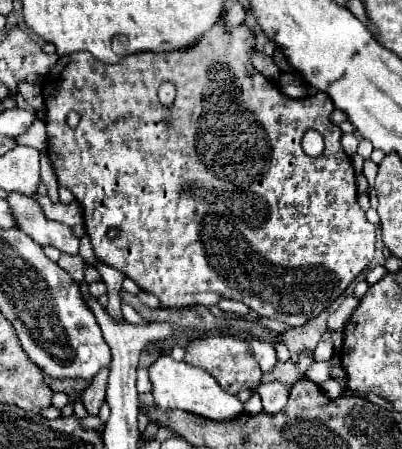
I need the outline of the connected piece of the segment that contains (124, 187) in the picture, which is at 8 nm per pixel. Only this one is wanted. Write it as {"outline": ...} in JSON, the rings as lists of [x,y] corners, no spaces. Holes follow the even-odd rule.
{"outline":[[[221,18],[191,50],[169,54],[137,52],[125,56],[121,62],[115,64],[103,64],[89,52],[77,52],[57,72],[49,70],[43,82],[49,136],[47,152],[57,174],[57,182],[69,188],[77,202],[83,206],[85,230],[93,242],[97,258],[107,262],[109,266],[117,266],[117,270],[135,280],[145,292],[155,294],[161,300],[161,306],[165,308],[183,308],[193,304],[217,306],[221,298],[233,298],[247,304],[261,318],[273,318],[289,326],[303,326],[307,320],[319,316],[325,308],[329,308],[331,302],[335,302],[345,292],[345,288],[355,280],[355,276],[361,274],[371,264],[375,252],[375,226],[367,222],[365,212],[357,202],[355,170],[339,142],[343,132],[329,120],[335,108],[333,102],[323,92],[317,92],[313,98],[311,96],[299,100],[287,98],[275,86],[275,82],[267,80],[251,66],[251,48],[255,44],[255,34],[245,26],[237,26],[231,32],[225,32],[223,22],[225,20]],[[161,82],[173,82],[177,86],[177,98],[171,106],[163,106],[157,98],[157,88]],[[71,110],[81,114],[81,122],[77,128],[69,128],[67,124],[67,114]],[[307,130],[317,130],[325,140],[325,150],[319,158],[307,156],[301,148],[301,138]],[[111,228],[123,234],[117,234],[117,238],[109,240],[107,232]]]}

